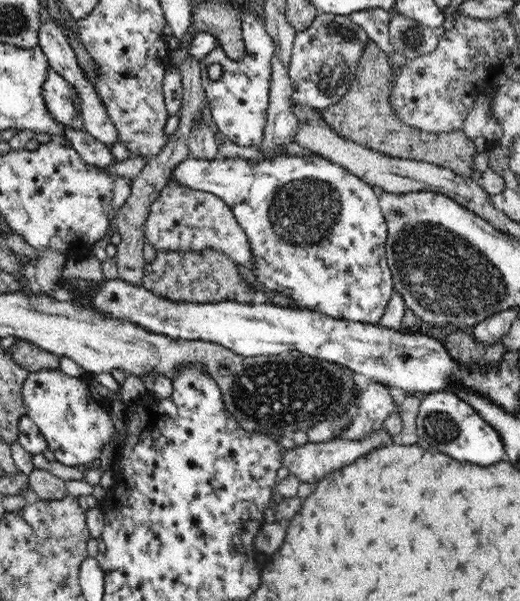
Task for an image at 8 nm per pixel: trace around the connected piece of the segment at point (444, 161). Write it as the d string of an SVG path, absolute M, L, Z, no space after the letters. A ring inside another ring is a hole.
M372 40L365 46L362 58L356 67L356 76L347 93L338 103L331 105L329 110L333 115L321 115L327 126L340 137L349 139L366 148L378 151L390 158L421 161L438 167L450 168L461 176L470 176L475 153L474 142L466 138L464 131L418 131L413 127L403 125L397 118L389 95L394 85L394 74L391 62L386 53Z

